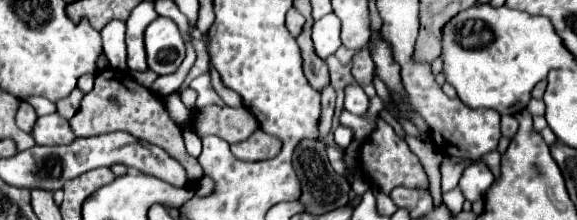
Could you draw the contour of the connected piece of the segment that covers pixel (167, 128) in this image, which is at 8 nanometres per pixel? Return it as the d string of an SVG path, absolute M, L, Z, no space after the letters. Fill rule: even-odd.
M104 69L96 73L96 85L94 89L84 95L78 113L69 120L69 125L74 131L76 137L92 137L92 135L100 135L100 133L112 133L112 131L126 131L138 139L144 139L152 145L162 147L164 151L168 151L170 157L174 157L186 171L188 175L188 183L198 183L202 179L202 167L198 161L194 161L194 157L190 157L184 149L184 141L182 141L182 133L180 127L176 123L172 123L170 115L166 113L164 107L164 99L156 97L150 89L138 85L130 73L122 73L122 71L114 71L114 69ZM116 97L116 105L112 105L108 99Z

